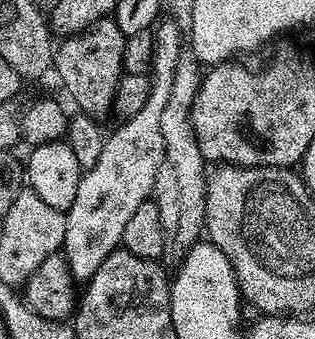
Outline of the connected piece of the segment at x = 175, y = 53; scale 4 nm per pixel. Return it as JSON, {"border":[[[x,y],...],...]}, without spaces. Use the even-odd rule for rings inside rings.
{"border":[[[163,19],[153,29],[154,34],[154,61],[150,64],[150,93],[144,106],[136,110],[129,118],[123,119],[122,124],[114,133],[107,135],[102,142],[100,158],[96,158],[96,166],[85,169],[80,178],[80,186],[76,186],[76,199],[72,206],[64,213],[64,242],[61,251],[70,267],[70,275],[75,281],[89,282],[100,270],[100,262],[108,258],[121,245],[124,226],[132,219],[132,214],[140,205],[151,199],[156,182],[156,174],[160,170],[160,162],[164,158],[164,134],[160,132],[160,114],[168,102],[168,94],[172,94],[172,78],[176,78],[176,62],[184,55],[184,32],[177,28],[172,21]]]}

